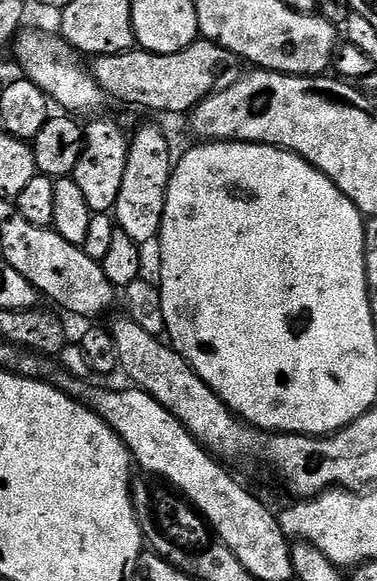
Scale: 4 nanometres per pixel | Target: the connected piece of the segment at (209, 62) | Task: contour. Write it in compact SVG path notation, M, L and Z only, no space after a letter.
M197 41L186 49L169 55L155 55L149 51L133 49L117 55L97 55L91 60L90 74L109 100L133 103L148 111L191 112L207 95L222 87L229 87L240 78L241 60L216 43Z

